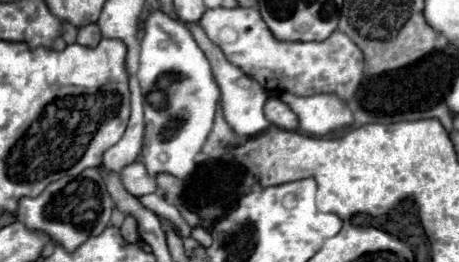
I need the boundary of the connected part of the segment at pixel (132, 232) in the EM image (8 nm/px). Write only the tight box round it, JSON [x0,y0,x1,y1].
[120,219,140,243]

